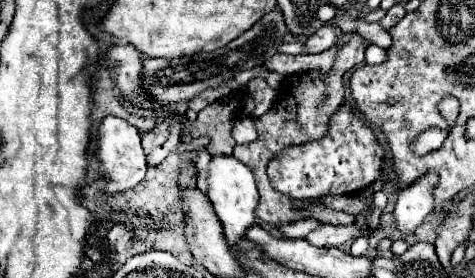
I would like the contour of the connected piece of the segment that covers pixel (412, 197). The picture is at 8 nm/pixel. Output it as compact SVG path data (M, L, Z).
M437 173L419 177L413 185L399 193L395 219L397 229L403 233L413 233L423 219L433 211L433 189L437 189Z

